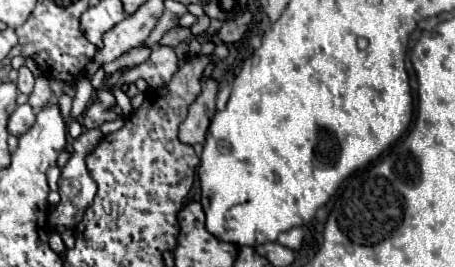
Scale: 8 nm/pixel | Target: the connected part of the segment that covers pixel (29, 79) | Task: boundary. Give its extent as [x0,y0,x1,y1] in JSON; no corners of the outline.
[17,67,35,95]

